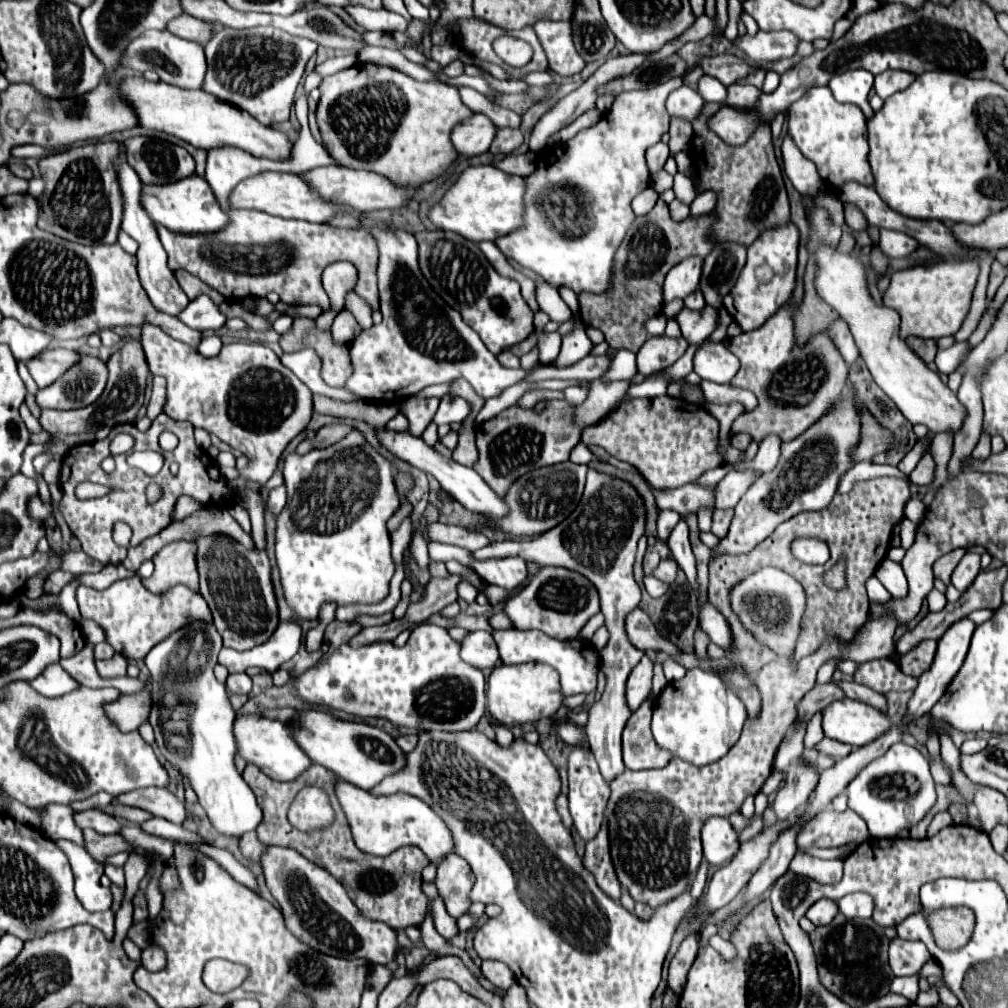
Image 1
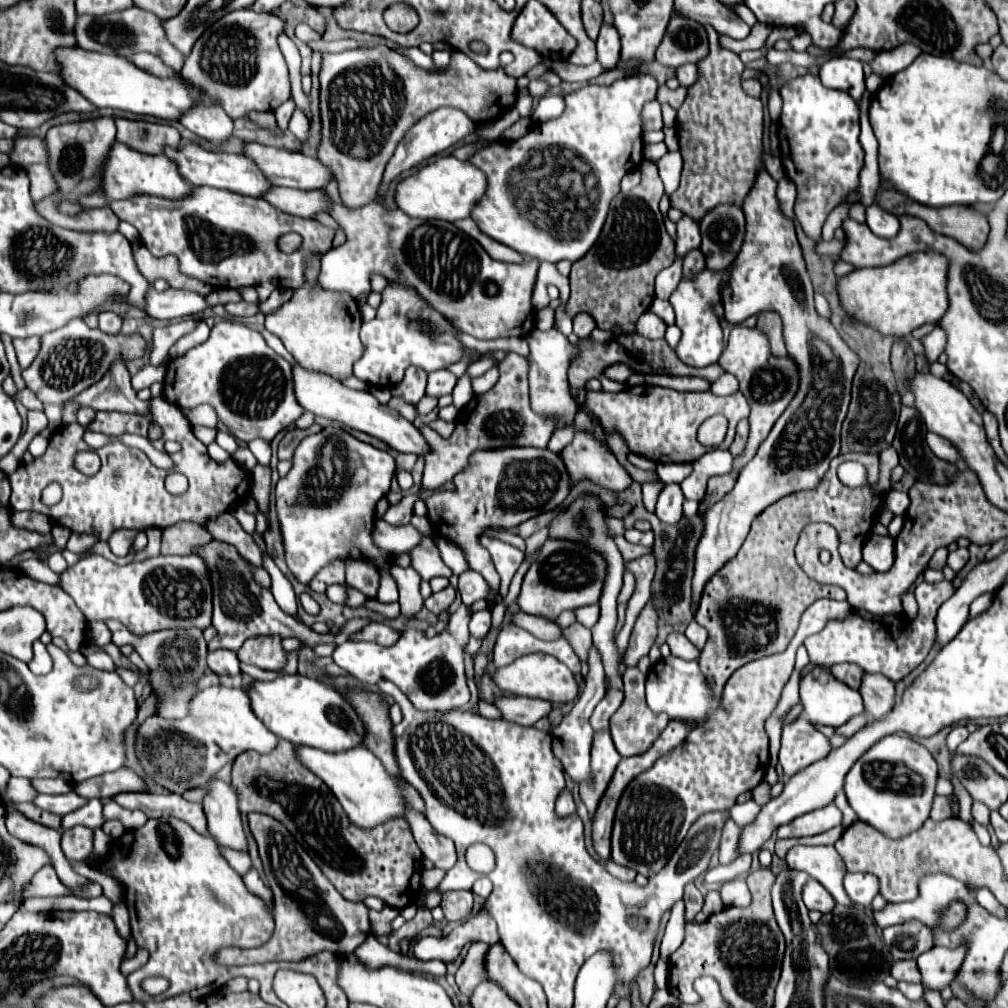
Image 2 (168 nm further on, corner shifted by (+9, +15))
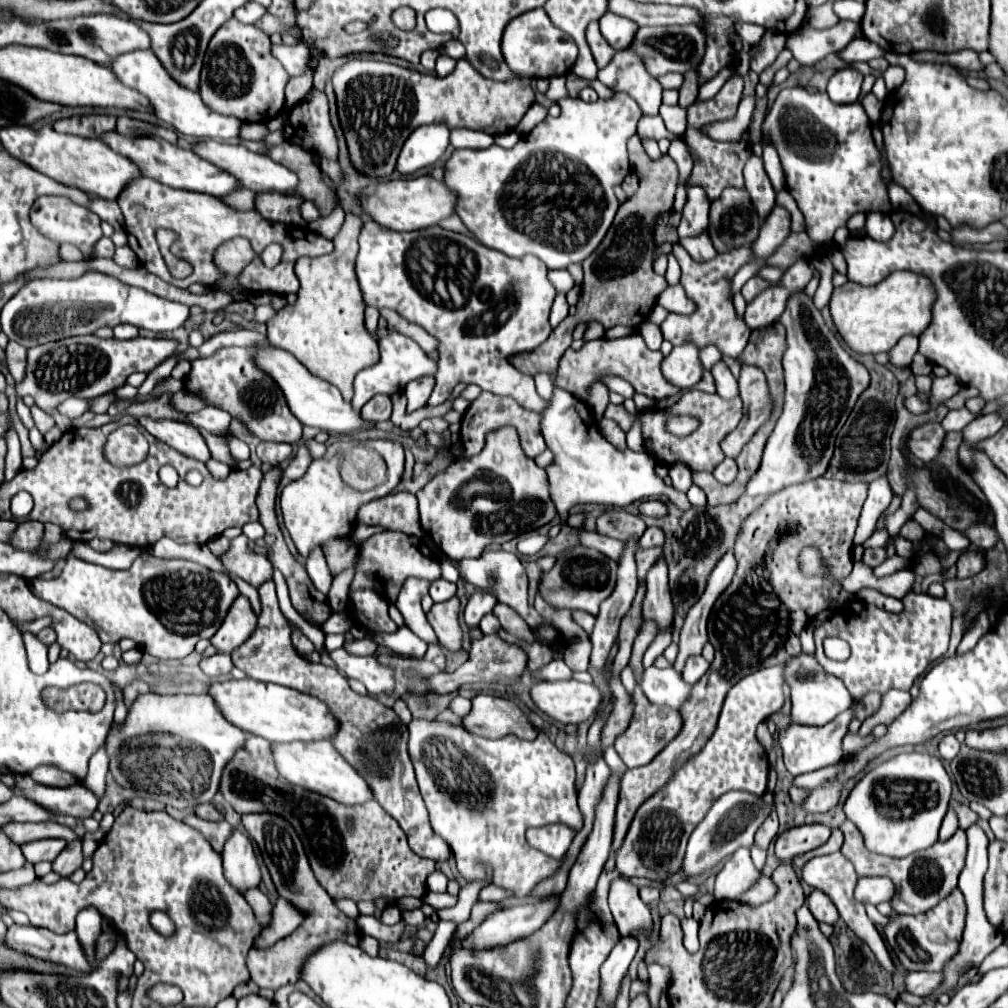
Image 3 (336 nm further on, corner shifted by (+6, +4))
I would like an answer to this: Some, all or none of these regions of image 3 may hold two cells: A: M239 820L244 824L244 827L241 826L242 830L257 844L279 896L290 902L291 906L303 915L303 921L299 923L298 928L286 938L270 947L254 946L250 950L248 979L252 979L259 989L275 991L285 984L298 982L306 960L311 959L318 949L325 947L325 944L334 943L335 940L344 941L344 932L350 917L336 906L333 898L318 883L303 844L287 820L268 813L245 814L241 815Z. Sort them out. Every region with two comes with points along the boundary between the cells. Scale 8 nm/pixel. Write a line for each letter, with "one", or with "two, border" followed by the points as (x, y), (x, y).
A: one

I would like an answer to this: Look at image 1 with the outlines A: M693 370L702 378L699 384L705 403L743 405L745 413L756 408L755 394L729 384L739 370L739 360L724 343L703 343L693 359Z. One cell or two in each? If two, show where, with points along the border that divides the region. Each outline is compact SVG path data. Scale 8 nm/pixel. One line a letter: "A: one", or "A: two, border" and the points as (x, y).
A: two, border (702, 380), (707, 379), (716, 383), (728, 384)

